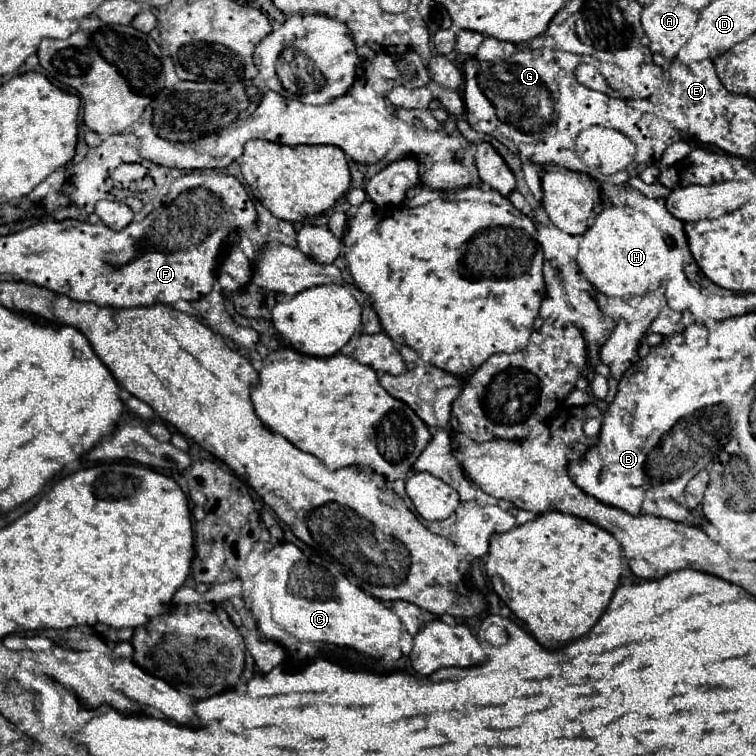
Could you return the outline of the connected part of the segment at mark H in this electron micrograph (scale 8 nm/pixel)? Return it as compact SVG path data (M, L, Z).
M606 206L595 224L583 234L577 254L583 276L607 296L629 296L653 292L669 270L669 244L647 214L627 206Z

